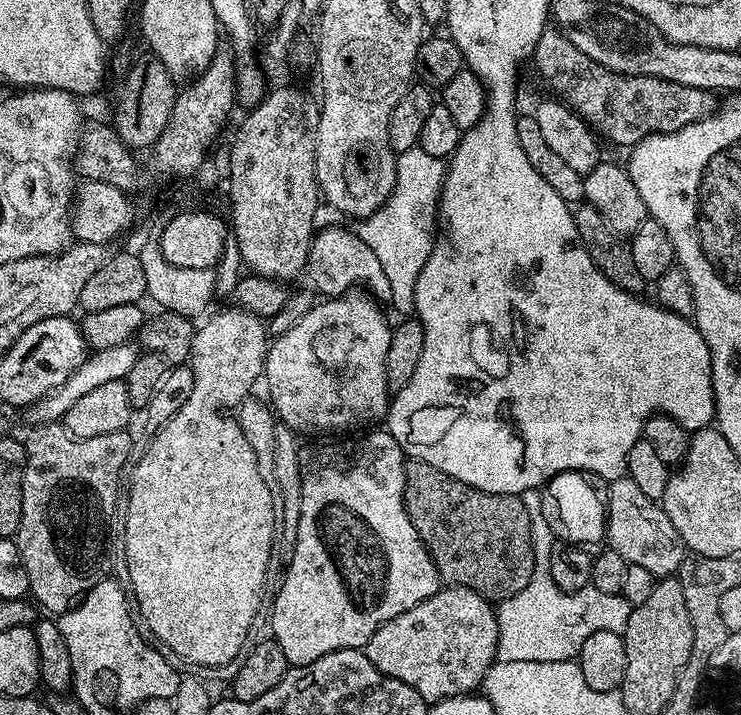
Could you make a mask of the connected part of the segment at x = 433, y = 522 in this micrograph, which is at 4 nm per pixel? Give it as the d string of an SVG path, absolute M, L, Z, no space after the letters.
M409 459L404 466L404 505L445 585L469 588L489 602L499 602L514 598L514 594L530 582L536 565L536 551L530 538L530 514L526 514L520 496L490 494L466 482L458 482L458 478L450 478L450 474L438 470L438 466L430 466L430 462Z

